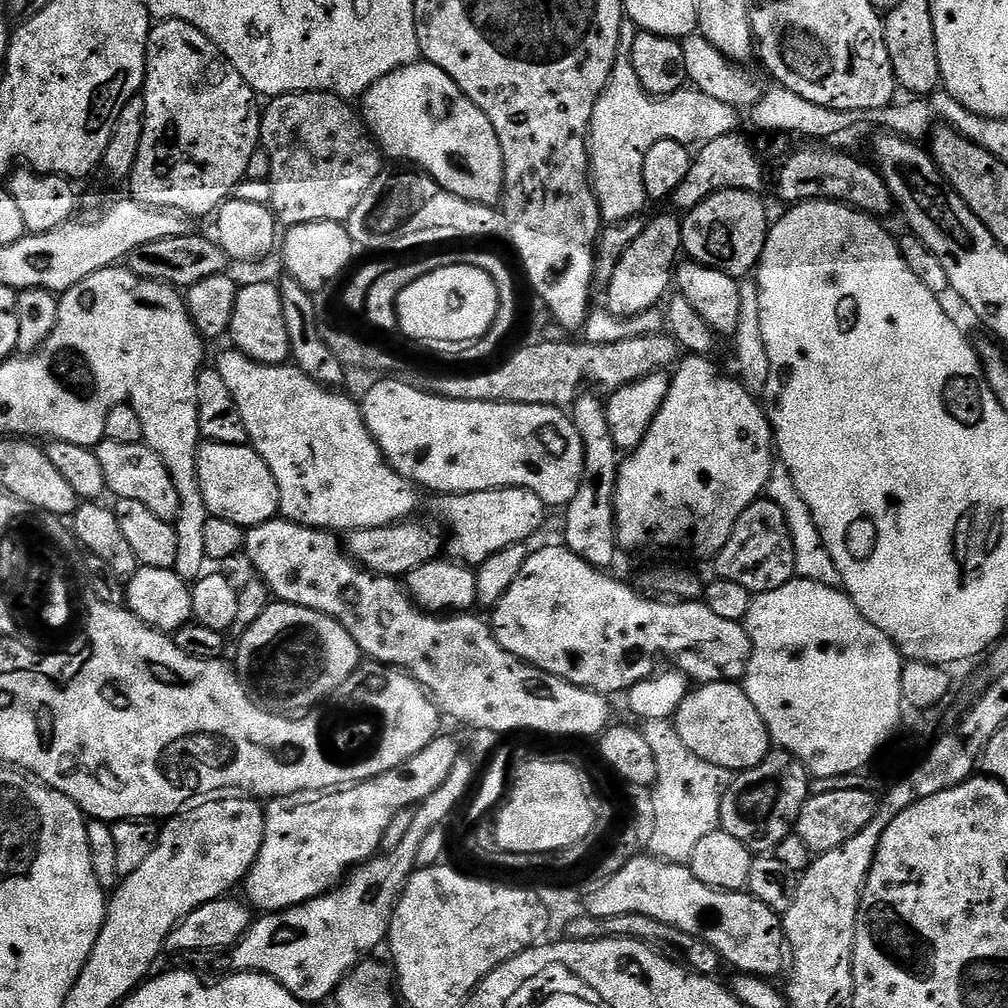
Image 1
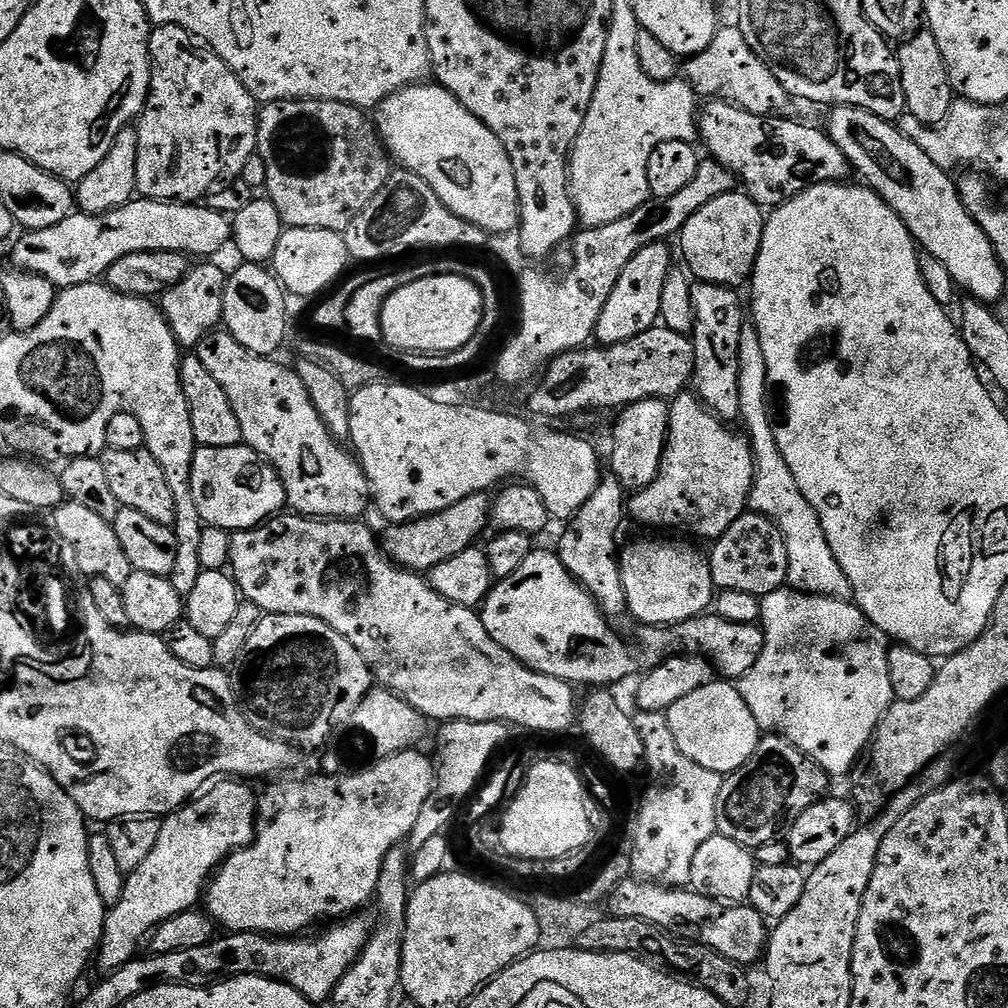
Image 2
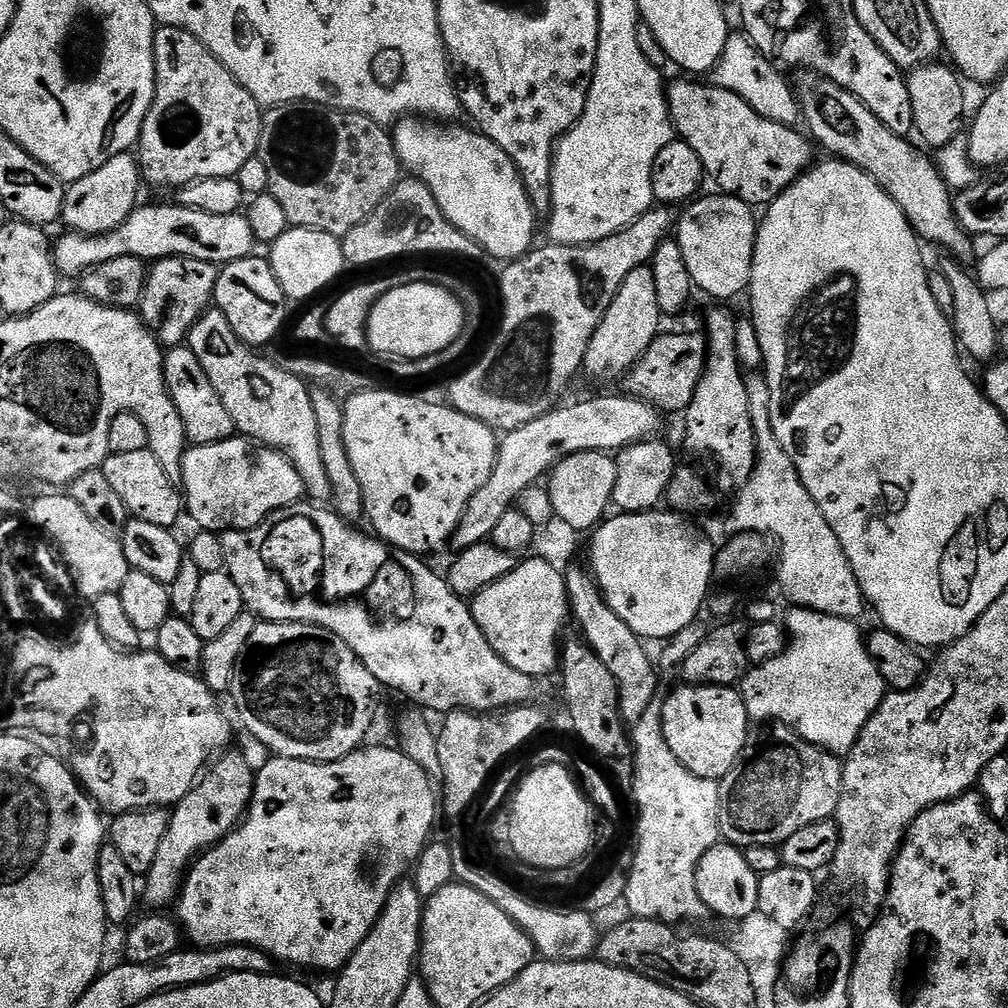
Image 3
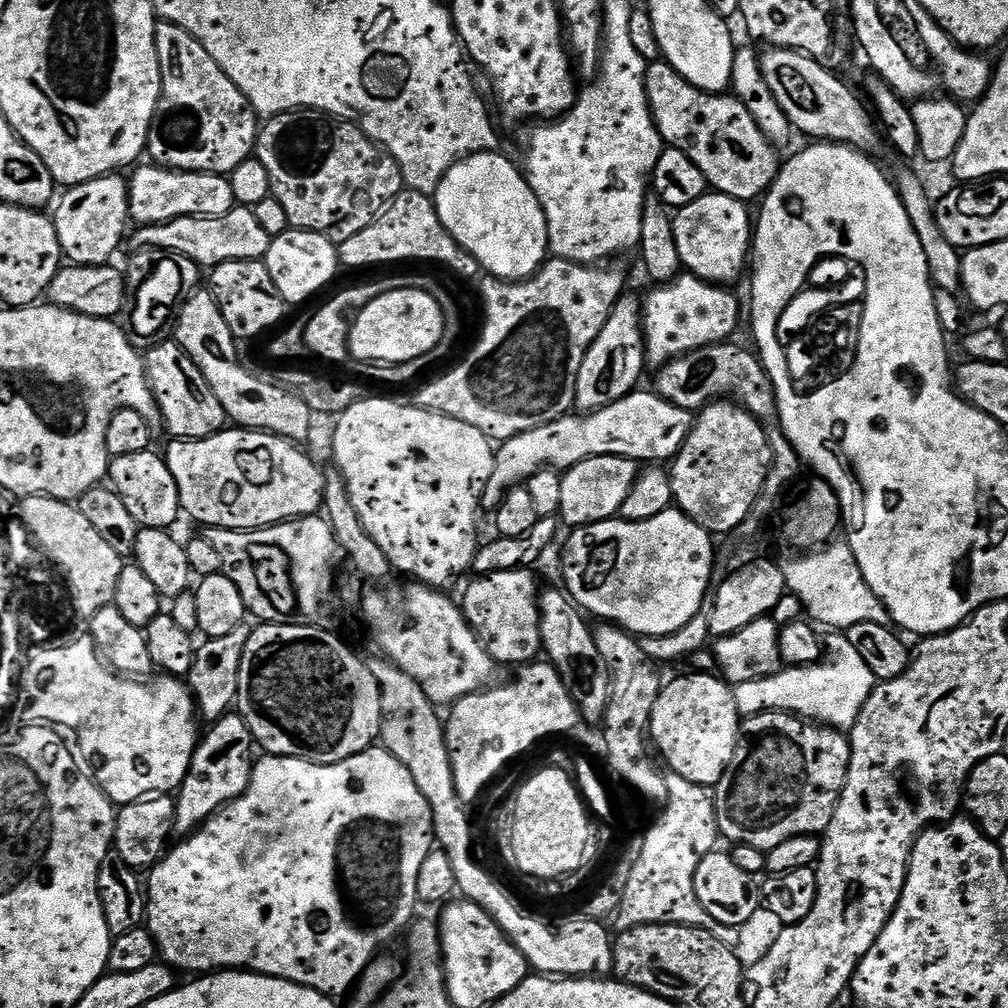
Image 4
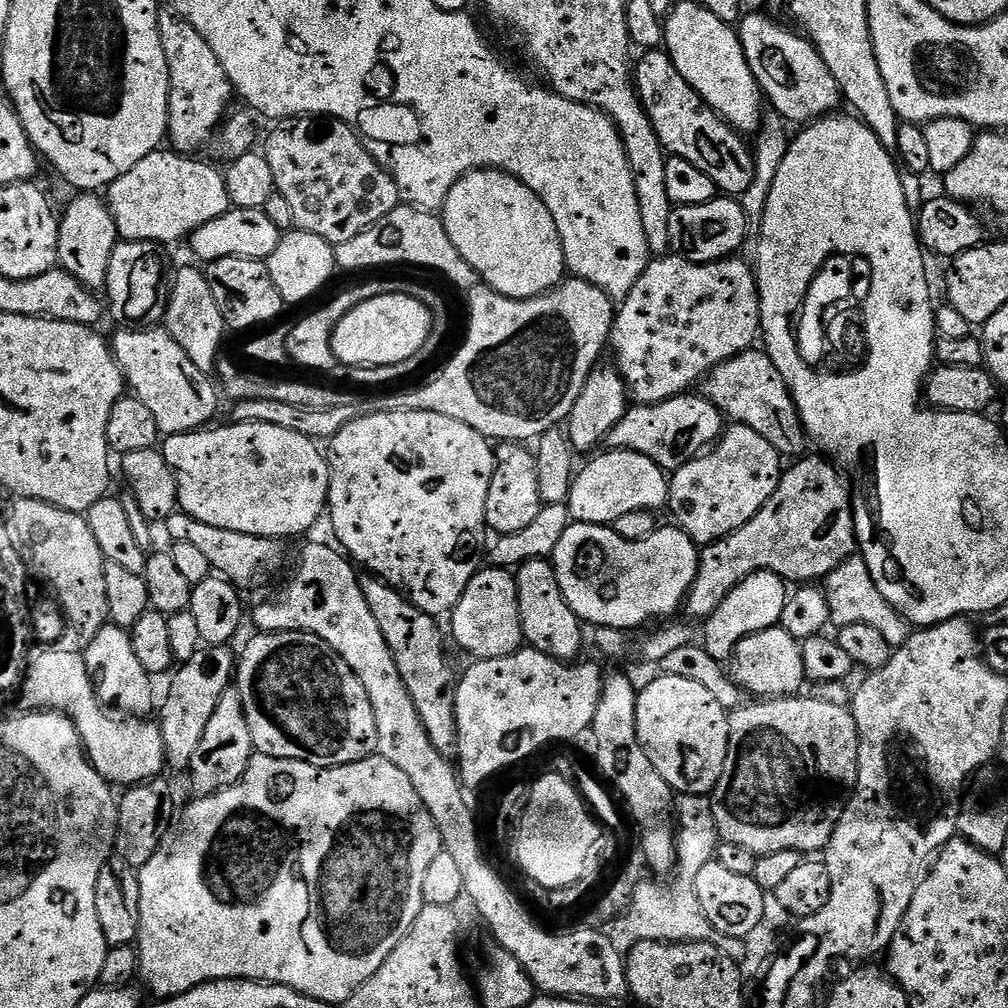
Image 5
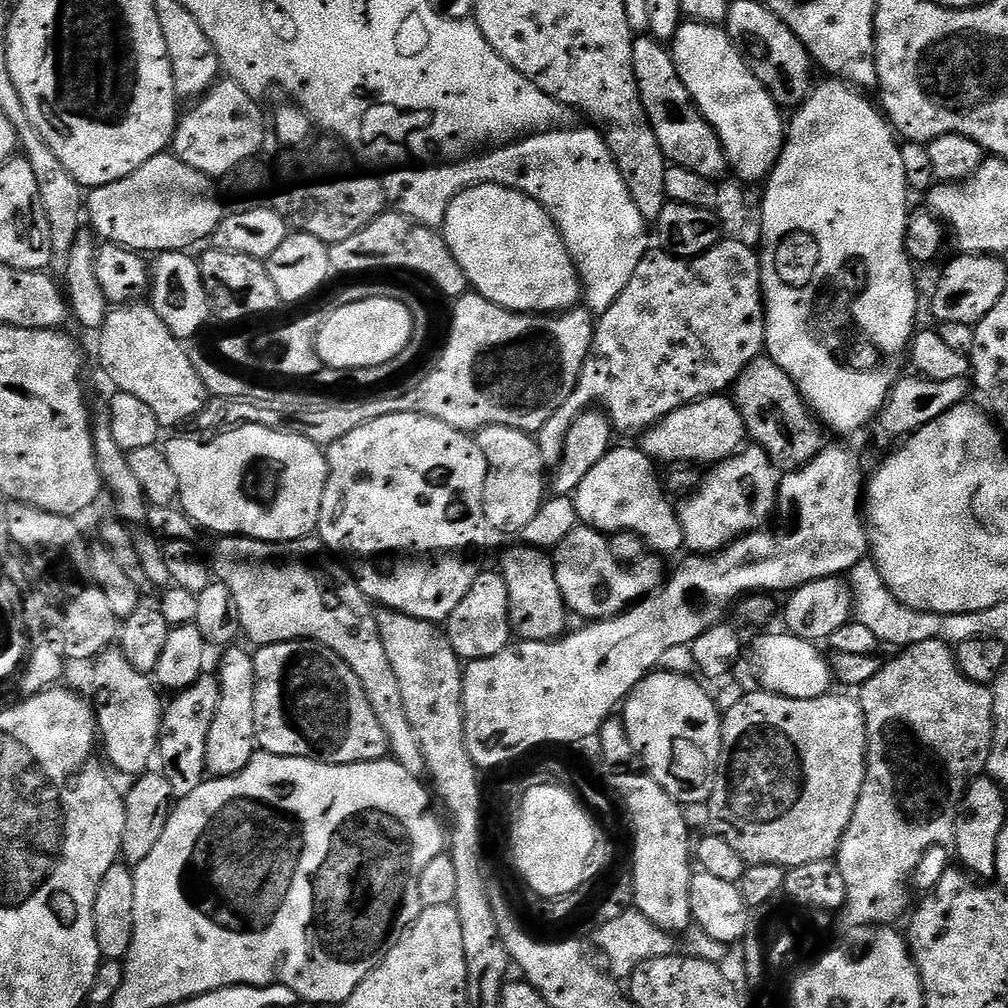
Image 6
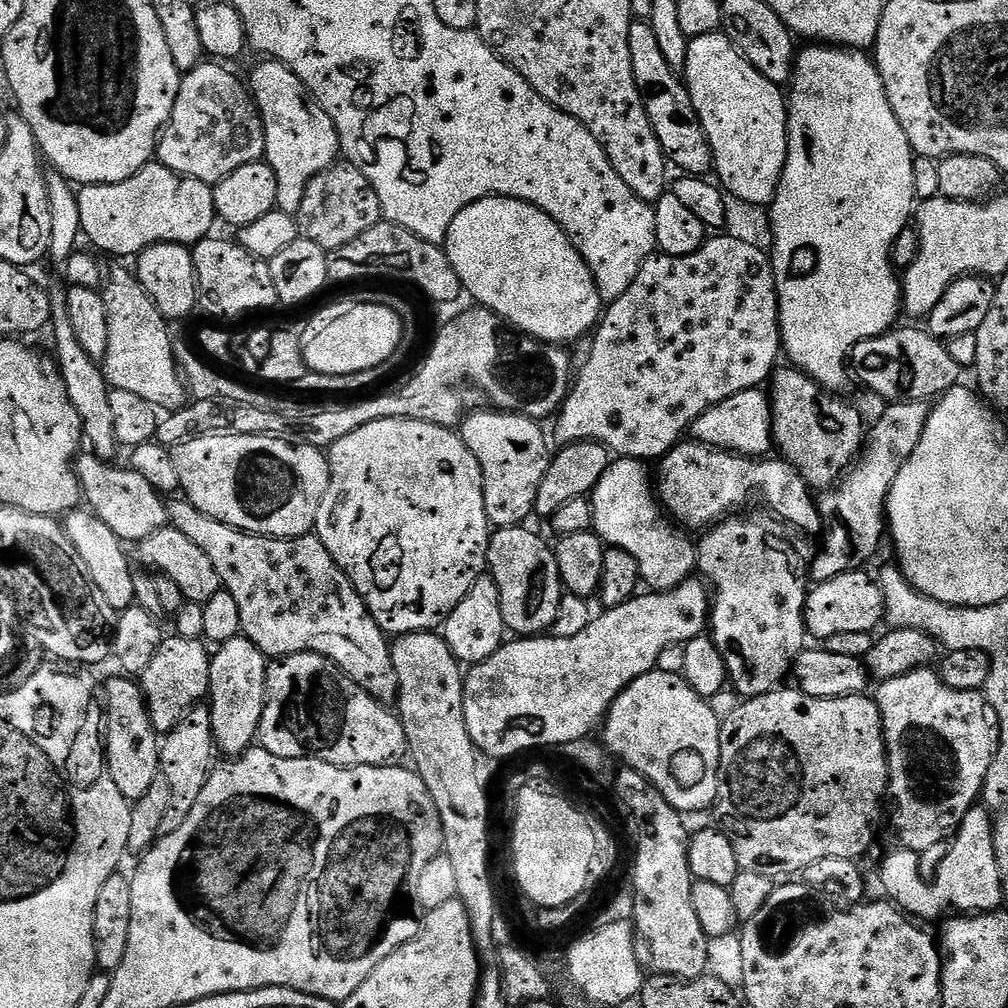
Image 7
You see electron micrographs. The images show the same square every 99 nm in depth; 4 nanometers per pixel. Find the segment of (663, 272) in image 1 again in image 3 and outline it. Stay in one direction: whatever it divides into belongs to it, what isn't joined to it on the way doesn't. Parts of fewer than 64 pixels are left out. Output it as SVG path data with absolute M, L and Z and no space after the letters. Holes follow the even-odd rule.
M651 267L630 270L630 274L622 278L622 286L618 286L618 294L614 294L614 302L610 302L602 322L598 322L594 338L590 338L590 346L584 355L583 375L588 375L596 384L623 381L640 361L642 354L646 354L650 342L661 335L660 320L662 321L662 313L658 306L658 289Z

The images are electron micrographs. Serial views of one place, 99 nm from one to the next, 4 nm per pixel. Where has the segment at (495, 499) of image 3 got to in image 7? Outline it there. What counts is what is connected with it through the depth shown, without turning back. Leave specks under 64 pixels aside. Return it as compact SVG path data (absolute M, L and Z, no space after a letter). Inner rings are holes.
M760 388L742 390L714 406L710 406L692 423L691 435L701 444L734 452L737 456L763 457L773 451L772 402L767 391Z

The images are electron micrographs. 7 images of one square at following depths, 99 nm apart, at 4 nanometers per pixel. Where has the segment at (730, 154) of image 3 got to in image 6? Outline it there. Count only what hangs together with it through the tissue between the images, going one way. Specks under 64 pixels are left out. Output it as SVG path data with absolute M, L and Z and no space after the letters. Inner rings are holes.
M640 34L632 41L632 57L640 101L658 138L658 146L664 151L665 160L677 168L694 170L694 174L702 174L707 180L719 181L723 172L729 171L728 156L718 134L696 108L682 78L678 78L671 51L661 41L653 40L651 35Z

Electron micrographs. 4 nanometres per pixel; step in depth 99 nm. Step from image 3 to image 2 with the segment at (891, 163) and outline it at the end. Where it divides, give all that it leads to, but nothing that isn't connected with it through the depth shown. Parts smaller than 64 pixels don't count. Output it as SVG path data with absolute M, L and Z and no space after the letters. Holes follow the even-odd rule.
M836 106L831 109L826 123L826 131L832 141L846 154L849 165L861 176L863 183L877 192L884 201L902 218L908 227L912 239L927 255L938 258L946 270L954 278L957 289L968 291L971 299L980 303L996 306L1004 296L1005 265L1001 264L992 249L990 238L978 226L978 222L968 213L966 206L960 200L958 184L947 171L940 169L930 160L925 151L920 150L904 133L900 132L895 123L878 118L861 108L854 106Z

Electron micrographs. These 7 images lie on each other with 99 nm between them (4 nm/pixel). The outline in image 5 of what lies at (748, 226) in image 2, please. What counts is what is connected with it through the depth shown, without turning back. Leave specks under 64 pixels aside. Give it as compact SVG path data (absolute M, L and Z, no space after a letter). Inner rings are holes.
M717 198L702 202L702 206L676 206L670 214L671 251L690 262L709 264L735 257L743 246L744 238L746 217L741 201L736 198Z

